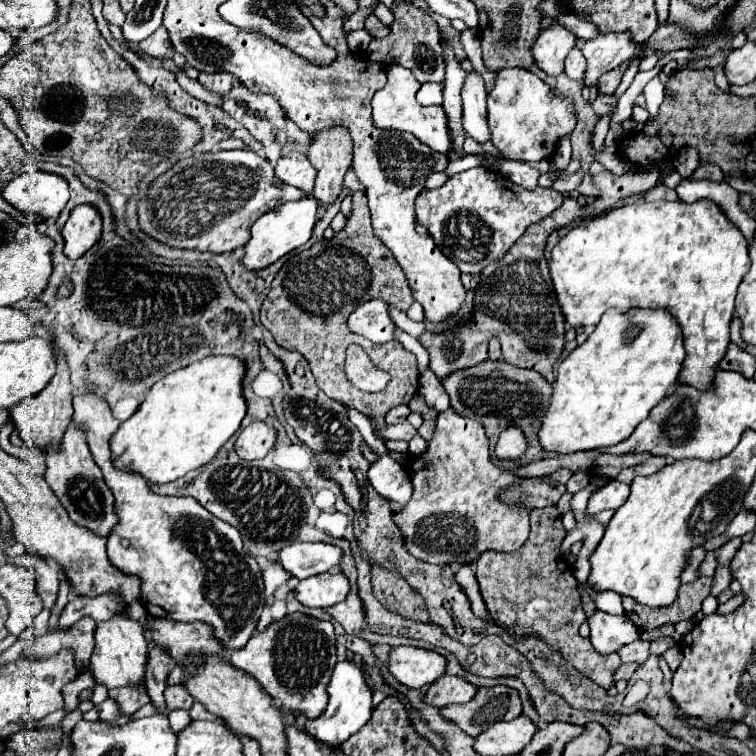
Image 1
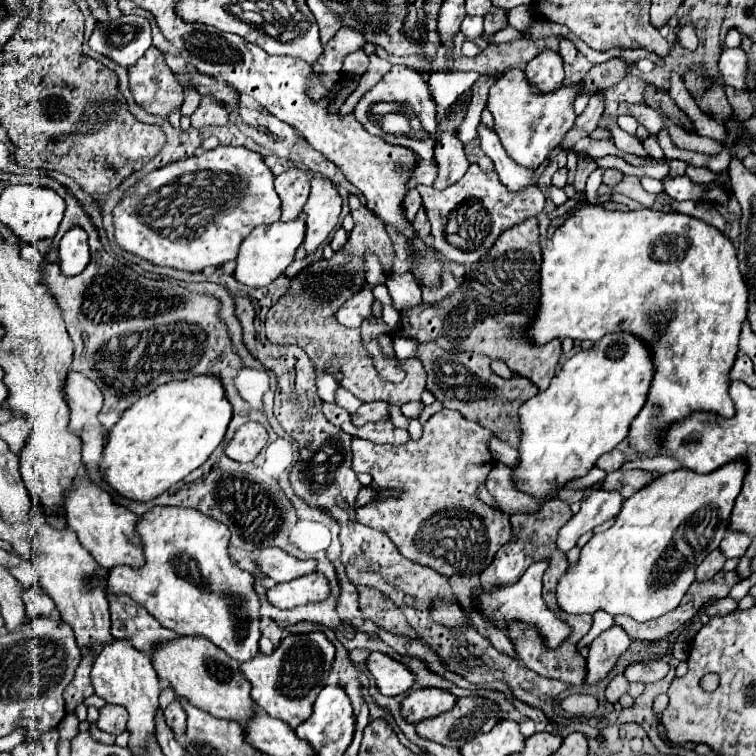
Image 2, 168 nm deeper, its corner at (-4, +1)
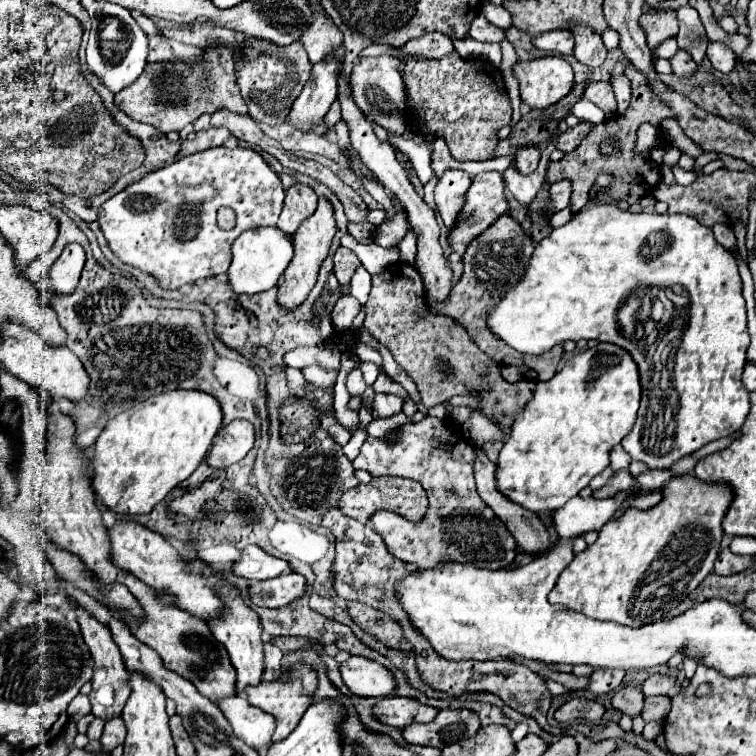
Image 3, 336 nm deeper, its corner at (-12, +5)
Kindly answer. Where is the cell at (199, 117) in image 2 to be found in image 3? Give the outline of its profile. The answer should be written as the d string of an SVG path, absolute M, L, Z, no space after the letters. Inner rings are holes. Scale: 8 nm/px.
M210 126L208 130L202 130L196 134L194 140L190 142L182 142L182 148L180 148L180 156L186 156L186 154L192 154L192 152L200 152L204 148L214 148L214 146L222 146L226 142L226 138L230 136L228 128L222 126L222 128L214 128Z

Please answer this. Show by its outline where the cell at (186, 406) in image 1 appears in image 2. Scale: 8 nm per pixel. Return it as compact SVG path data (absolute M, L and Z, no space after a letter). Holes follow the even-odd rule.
M196 376L182 382L168 382L132 404L112 426L102 450L100 476L118 496L136 502L150 502L208 460L214 448L222 442L230 418L232 406L224 396L224 388L218 378Z

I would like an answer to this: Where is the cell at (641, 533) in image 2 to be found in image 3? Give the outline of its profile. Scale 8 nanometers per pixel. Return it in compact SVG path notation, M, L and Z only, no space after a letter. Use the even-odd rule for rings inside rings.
M694 474L674 476L662 488L662 500L648 508L628 508L620 518L612 520L600 530L598 540L584 552L578 552L560 574L548 600L570 610L582 612L594 620L612 620L626 626L644 626L660 620L668 610L676 608L696 586L712 572L720 554L722 520L732 504L732 488L724 482L700 482Z

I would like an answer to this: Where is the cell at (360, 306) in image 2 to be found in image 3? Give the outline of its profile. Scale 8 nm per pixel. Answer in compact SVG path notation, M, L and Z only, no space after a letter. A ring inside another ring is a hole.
M354 296L340 298L332 310L332 324L336 326L336 330L348 330L352 326L352 320L358 316L360 308L362 306Z

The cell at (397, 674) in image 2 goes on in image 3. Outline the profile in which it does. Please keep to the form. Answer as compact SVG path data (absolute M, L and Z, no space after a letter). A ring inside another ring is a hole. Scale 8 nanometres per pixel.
M352 656L340 666L342 680L356 696L390 696L396 690L394 674L366 656Z

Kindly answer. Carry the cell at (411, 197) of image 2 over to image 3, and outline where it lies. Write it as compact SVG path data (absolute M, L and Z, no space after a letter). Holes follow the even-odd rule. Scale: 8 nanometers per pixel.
M398 210L394 216L386 218L378 228L376 228L376 244L384 246L384 248L396 248L400 250L400 242L404 240L404 236L410 232L410 222L406 218L406 214L402 214L402 210Z

